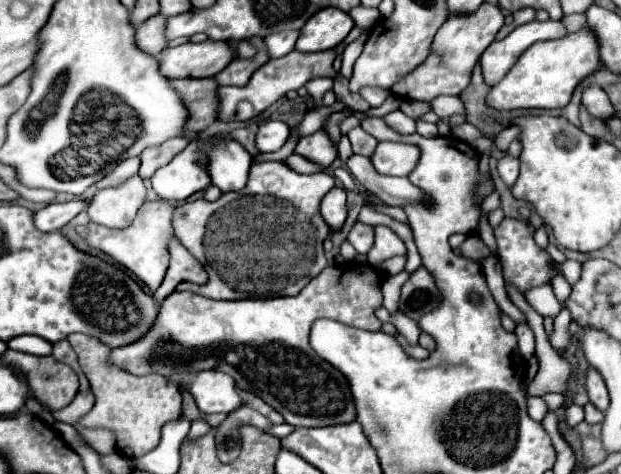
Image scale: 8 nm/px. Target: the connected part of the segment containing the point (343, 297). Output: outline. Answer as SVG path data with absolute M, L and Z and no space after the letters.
M348 264L346 268L344 266L326 266L316 278L312 278L304 290L298 294L298 296L278 296L278 298L266 298L266 300L260 300L260 298L244 298L244 300L212 300L212 298L204 298L204 296L198 296L194 292L178 292L174 290L160 306L160 312L152 324L152 328L136 342L132 344L126 344L126 346L120 346L120 348L114 348L112 350L112 362L116 366L120 366L122 370L130 372L130 374L136 374L136 376L144 376L144 374L162 374L162 376L174 376L174 374L196 374L196 372L202 372L202 370L220 370L220 372L226 372L230 374L234 380L236 380L236 386L240 390L248 390L256 396L260 396L264 402L268 402L274 410L278 410L284 420L288 424L294 424L294 426L330 426L330 424L344 424L344 422L352 422L356 418L354 414L354 408L352 408L352 396L348 392L348 382L344 380L344 376L340 372L336 372L336 368L328 366L326 360L320 360L320 356L310 348L308 344L308 332L310 332L310 324L318 318L334 318L342 324L348 324L348 326L356 326L356 328L364 328L364 330L380 330L380 320L374 316L374 310L378 306L382 306L382 292L380 292L380 274L370 268L368 264L360 266L360 264Z

